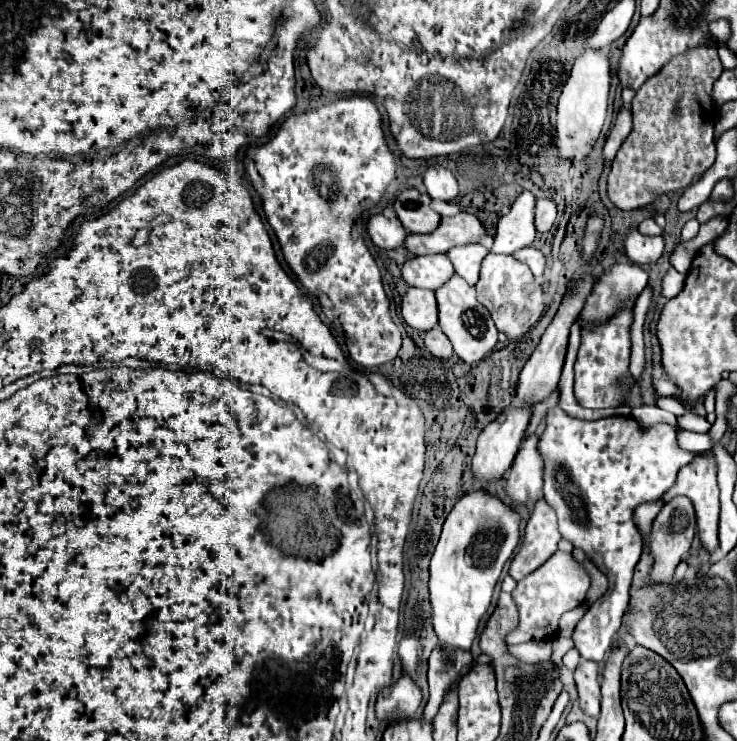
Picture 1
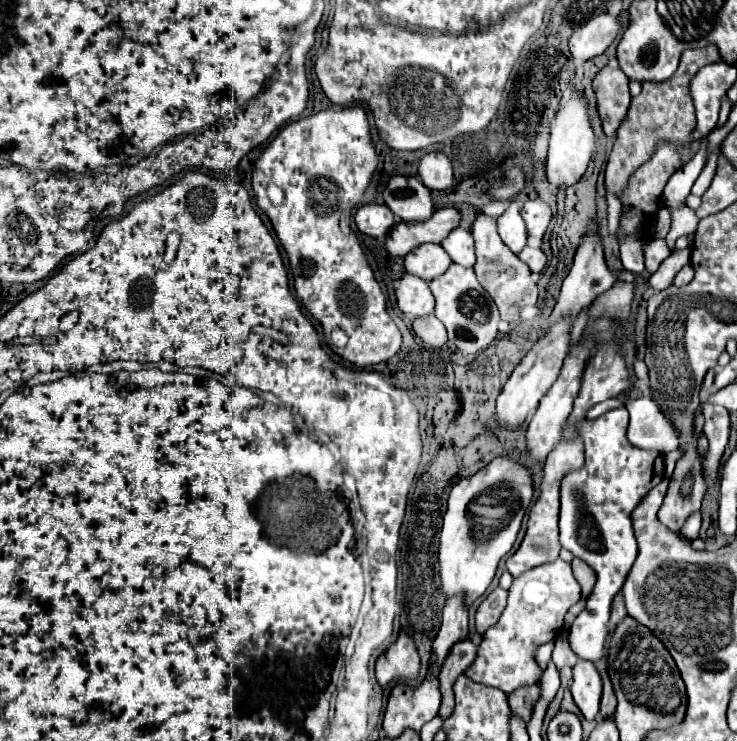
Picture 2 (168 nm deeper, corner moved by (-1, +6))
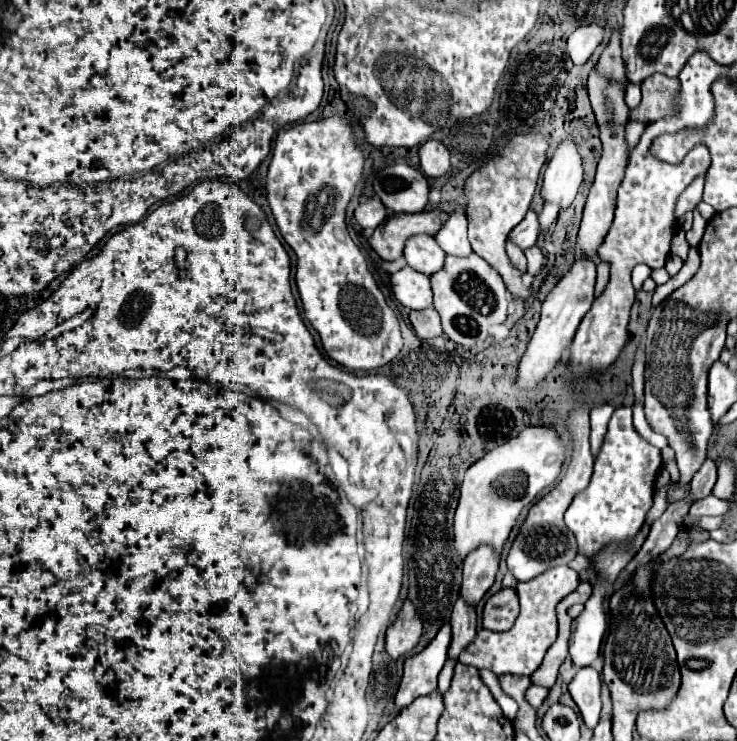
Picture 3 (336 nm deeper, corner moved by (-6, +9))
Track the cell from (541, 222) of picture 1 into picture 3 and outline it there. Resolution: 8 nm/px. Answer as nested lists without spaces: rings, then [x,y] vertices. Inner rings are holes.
[[[527,211],[525,219],[509,233],[511,241],[519,247],[519,249],[527,249],[531,245],[537,243],[537,237],[539,237],[539,219],[533,211]]]

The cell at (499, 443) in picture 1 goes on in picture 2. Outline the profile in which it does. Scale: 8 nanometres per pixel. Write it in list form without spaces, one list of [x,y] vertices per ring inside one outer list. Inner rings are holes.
[[[556,324],[556,328],[552,328],[552,332],[544,336],[544,340],[538,340],[534,344],[534,348],[520,362],[520,366],[514,368],[512,376],[508,378],[496,400],[496,416],[502,426],[506,426],[508,430],[516,430],[536,412],[540,400],[546,396],[546,392],[552,388],[552,384],[560,374],[562,362],[568,354],[568,342],[570,332],[564,332],[564,324]]]

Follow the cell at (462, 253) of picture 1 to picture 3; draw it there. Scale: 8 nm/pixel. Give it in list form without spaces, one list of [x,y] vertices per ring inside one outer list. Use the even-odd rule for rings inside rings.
[[[453,211],[449,219],[443,223],[443,227],[437,231],[435,241],[441,249],[445,249],[447,255],[459,255],[465,257],[471,249],[467,241],[467,217],[463,211]]]

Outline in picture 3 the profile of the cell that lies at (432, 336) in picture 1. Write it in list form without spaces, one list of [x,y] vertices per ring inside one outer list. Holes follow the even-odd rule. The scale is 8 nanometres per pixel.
[[[427,307],[421,311],[411,311],[409,321],[411,321],[417,337],[421,337],[421,339],[431,339],[431,337],[443,335],[439,313],[433,307]]]

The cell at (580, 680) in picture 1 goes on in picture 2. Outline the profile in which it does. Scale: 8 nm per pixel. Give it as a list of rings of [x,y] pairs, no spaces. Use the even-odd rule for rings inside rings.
[[[578,660],[574,668],[574,684],[572,696],[580,712],[586,720],[594,720],[600,710],[600,696],[602,696],[602,680],[596,666],[588,660]]]

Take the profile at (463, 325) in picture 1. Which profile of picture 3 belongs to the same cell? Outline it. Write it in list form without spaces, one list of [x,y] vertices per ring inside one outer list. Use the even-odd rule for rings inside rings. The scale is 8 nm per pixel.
[[[447,255],[443,269],[433,273],[429,279],[433,289],[433,307],[441,317],[443,333],[451,341],[465,347],[475,347],[489,337],[491,325],[499,325],[507,319],[509,291],[505,289],[501,275],[479,255]]]

